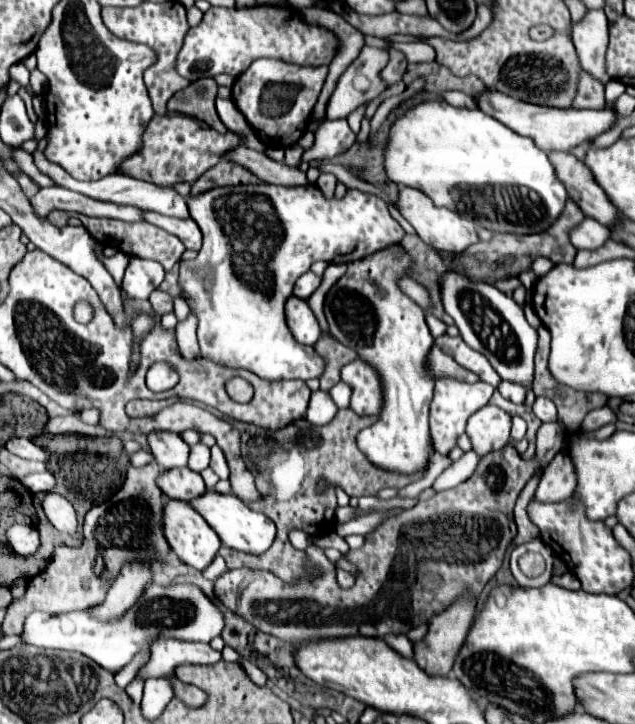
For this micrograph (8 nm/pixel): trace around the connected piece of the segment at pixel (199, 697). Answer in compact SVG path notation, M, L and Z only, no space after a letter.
M168 674L168 676L166 676L166 680L170 680L170 682L172 682L174 696L176 696L178 700L182 700L184 704L188 704L190 708L200 708L200 706L204 706L204 704L206 704L208 694L206 694L206 692L202 692L200 688L196 688L196 686L192 686L192 684L184 684L184 682L182 682L182 680L178 680L174 674Z

